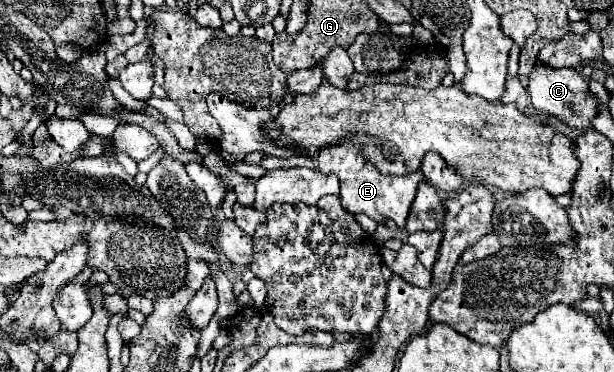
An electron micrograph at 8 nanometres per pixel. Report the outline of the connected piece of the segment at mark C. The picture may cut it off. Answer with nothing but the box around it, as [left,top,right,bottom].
[529,63,597,129]

